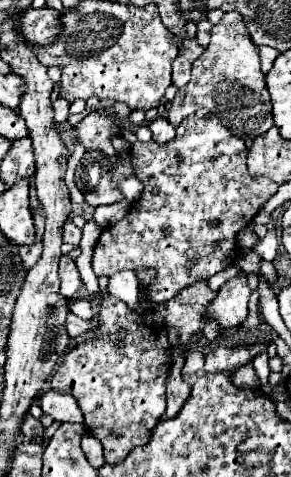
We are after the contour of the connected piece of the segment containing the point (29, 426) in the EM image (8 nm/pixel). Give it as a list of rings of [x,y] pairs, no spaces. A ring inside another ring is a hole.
[[[30,415],[30,417],[26,417],[26,421],[22,423],[22,433],[24,433],[26,437],[38,439],[38,437],[42,437],[42,433],[44,433],[44,427],[42,427],[42,423],[40,423],[38,419],[34,419],[34,417]]]

